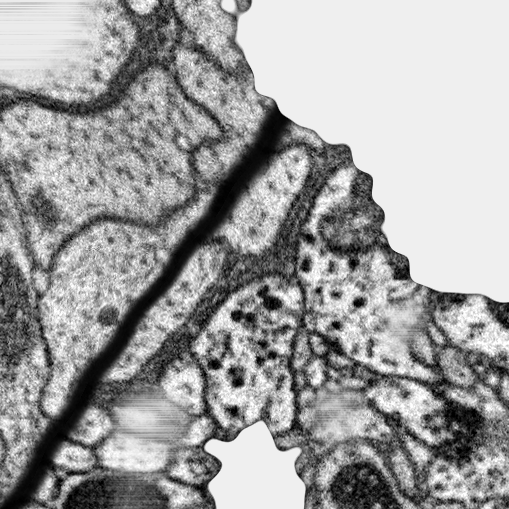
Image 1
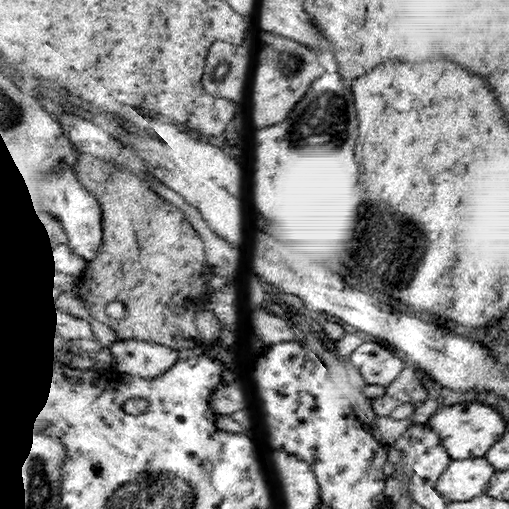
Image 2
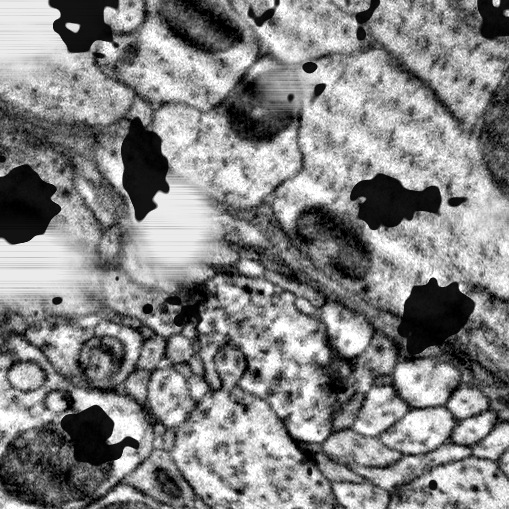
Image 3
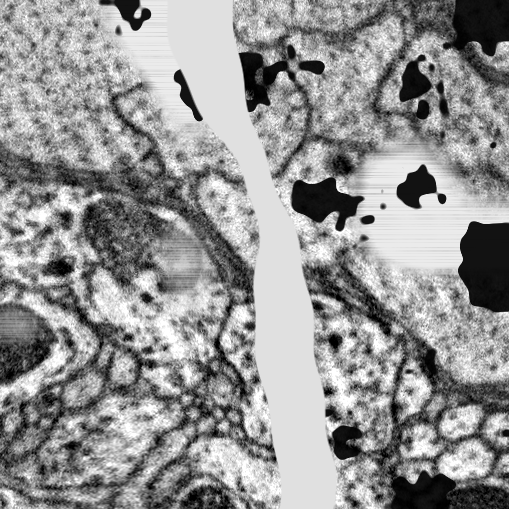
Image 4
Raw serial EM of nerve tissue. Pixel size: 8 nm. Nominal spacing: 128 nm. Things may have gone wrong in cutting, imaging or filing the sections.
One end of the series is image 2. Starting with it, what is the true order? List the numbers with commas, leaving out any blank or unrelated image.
2, 3, 4, 1

